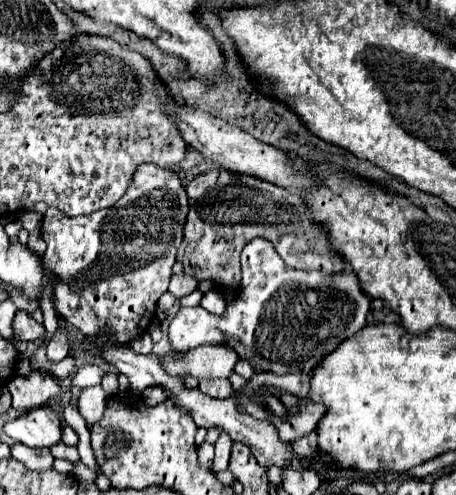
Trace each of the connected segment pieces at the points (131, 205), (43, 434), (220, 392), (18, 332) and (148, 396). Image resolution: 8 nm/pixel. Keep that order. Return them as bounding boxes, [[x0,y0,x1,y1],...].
[[41,164,189,344],[3,406,61,448],[199,378,231,398],[11,310,45,340],[143,388,168,406]]

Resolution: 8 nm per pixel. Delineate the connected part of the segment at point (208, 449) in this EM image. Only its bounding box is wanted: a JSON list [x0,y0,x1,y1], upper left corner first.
[197,442,213,468]

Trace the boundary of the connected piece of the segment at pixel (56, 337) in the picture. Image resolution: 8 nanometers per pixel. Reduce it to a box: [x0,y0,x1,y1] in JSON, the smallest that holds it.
[47,332,69,362]

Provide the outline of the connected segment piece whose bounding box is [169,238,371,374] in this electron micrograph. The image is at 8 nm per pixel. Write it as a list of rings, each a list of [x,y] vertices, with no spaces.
[[[265,238],[251,240],[241,252],[241,268],[243,268],[243,294],[227,306],[223,318],[209,314],[203,306],[181,308],[169,326],[169,342],[173,350],[185,352],[201,344],[217,344],[225,342],[233,346],[239,358],[249,360],[255,370],[271,370],[275,374],[289,372],[305,372],[309,374],[323,354],[331,352],[341,340],[357,334],[367,322],[367,312],[371,310],[371,298],[363,294],[357,274],[347,270],[347,274],[339,276],[321,276],[319,272],[303,272],[287,266],[281,256],[275,252],[273,244]]]

